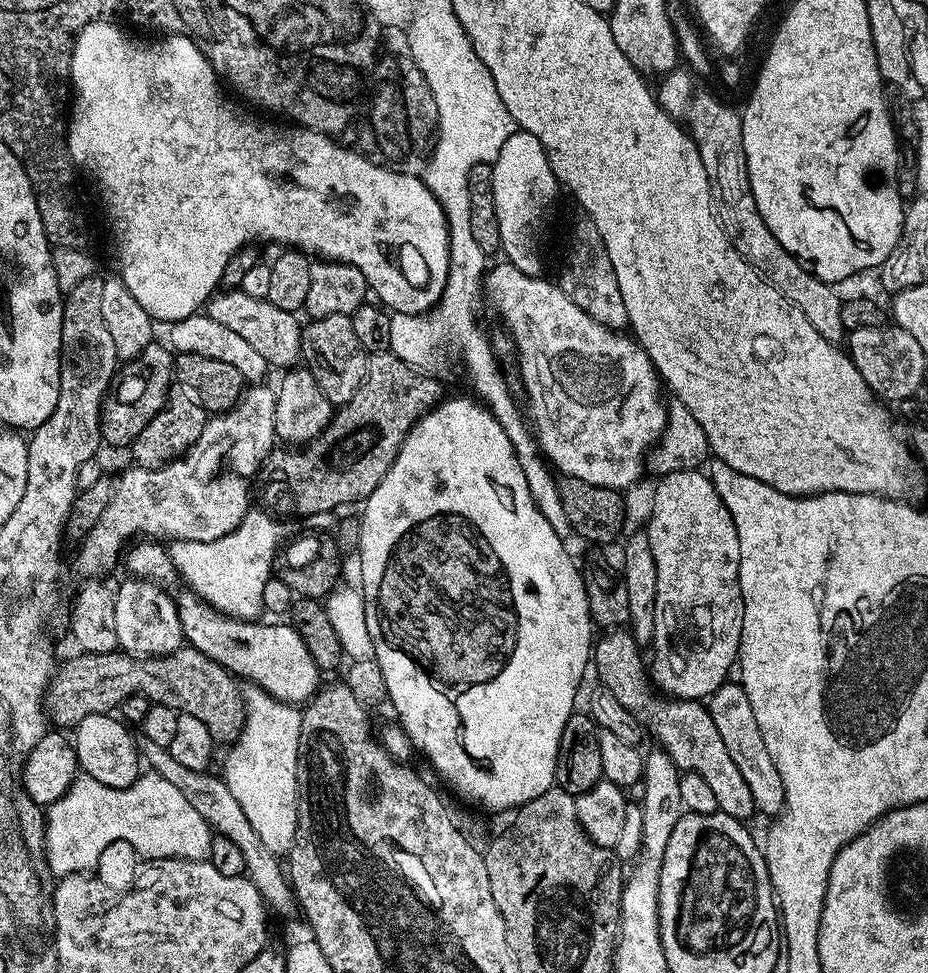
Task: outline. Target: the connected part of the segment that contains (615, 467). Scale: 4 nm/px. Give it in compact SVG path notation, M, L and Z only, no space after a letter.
M500 262L497 268L490 268L487 269L486 275L483 277L482 288L488 291L489 302L496 307L497 314L504 319L505 326L512 331L512 340L516 343L517 354L520 355L520 380L524 383L525 394L528 395L528 410L526 409L526 412L530 417L535 439L538 441L539 448L546 457L547 463L560 476L582 478L582 482L590 482L594 486L606 486L617 490L625 490L624 488L630 487L639 478L640 471L642 473L645 471L646 453L663 434L666 419L666 404L663 399L660 401L662 384L658 379L656 367L653 366L646 350L631 335L615 328L602 326L602 322L594 322L594 318L590 318L590 314L586 314L586 310L582 310L582 306L574 306L574 302L570 302L570 298L566 298L566 294L561 290L559 283L552 281L551 284L550 281L544 280L545 278L540 276L522 274L522 270L518 270L514 265L507 262Z

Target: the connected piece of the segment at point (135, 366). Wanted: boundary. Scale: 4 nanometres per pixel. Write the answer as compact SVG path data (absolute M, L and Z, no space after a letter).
M150 343L146 350L142 350L142 354L127 361L113 379L111 388L105 392L104 404L100 408L100 438L105 445L113 444L116 448L127 449L134 442L134 438L138 438L138 434L146 430L146 422L150 422L150 418L154 418L154 414L158 414L158 410L162 410L168 403L168 393L172 391L174 383L174 356L163 343L161 344Z

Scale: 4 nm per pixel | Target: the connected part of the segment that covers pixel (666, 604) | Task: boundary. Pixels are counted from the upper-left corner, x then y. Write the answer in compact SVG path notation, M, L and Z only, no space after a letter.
M687 468L681 472L671 472L668 476L659 477L656 489L652 492L652 513L648 516L646 531L650 538L650 550L654 550L654 562L658 570L658 598L654 602L654 634L650 651L650 680L661 693L678 700L699 700L712 695L721 684L729 679L728 671L733 671L740 654L742 638L742 618L744 617L744 599L740 593L740 543L738 530L734 530L734 522L730 510L726 510L726 502L718 494L711 476L700 470Z

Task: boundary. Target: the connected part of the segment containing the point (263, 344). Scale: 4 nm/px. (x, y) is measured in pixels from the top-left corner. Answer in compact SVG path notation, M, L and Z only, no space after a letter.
M220 290L209 299L206 314L214 318L214 322L234 330L234 334L246 338L246 342L250 342L250 346L254 346L254 350L258 350L258 354L262 354L262 358L273 369L287 370L301 359L302 324L301 321L296 321L297 313L278 310L278 306L267 299L250 298L250 294L239 290Z

